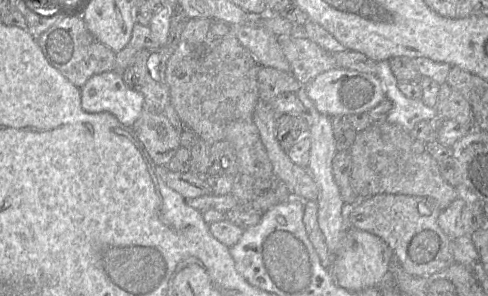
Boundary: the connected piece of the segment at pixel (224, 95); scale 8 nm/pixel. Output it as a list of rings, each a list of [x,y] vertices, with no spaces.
[[[208,18],[189,19],[167,62],[169,104],[198,138],[212,145],[224,140],[228,123],[252,118],[260,100],[257,81],[260,68],[251,53],[239,42],[232,26]]]

